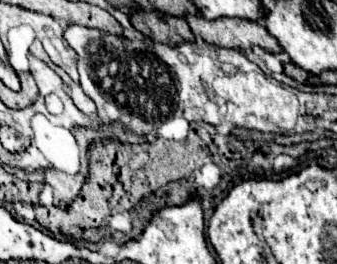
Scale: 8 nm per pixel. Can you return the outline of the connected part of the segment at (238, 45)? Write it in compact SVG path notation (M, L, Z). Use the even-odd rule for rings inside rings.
M187 16L187 22L195 36L201 36L205 42L219 48L247 50L259 46L273 54L283 50L279 42L267 32L267 28L257 22L245 22L239 18L221 18L221 22L209 22L203 16Z

